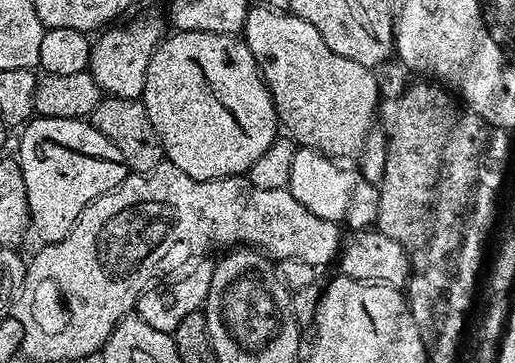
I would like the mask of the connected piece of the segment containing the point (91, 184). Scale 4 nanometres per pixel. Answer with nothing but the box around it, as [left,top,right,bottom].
[16,118,128,243]

